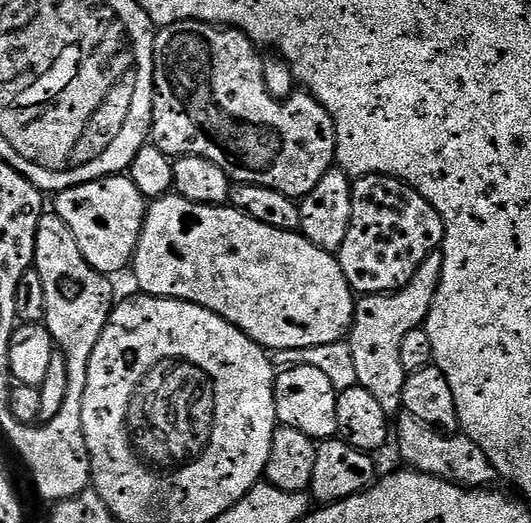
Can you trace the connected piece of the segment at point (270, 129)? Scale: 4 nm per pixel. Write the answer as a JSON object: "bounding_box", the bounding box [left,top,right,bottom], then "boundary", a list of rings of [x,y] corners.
{"bounding_box":[150,22,336,200],"boundary":[[[176,22],[173,26],[163,27],[157,33],[154,44],[154,84],[152,85],[154,93],[152,95],[150,142],[151,145],[157,146],[163,154],[168,155],[173,160],[184,158],[188,154],[210,160],[214,164],[218,164],[218,168],[222,168],[222,172],[226,172],[233,183],[274,188],[286,196],[302,200],[307,194],[314,192],[318,188],[318,182],[326,176],[326,172],[333,169],[336,160],[336,122],[330,116],[330,112],[326,112],[326,108],[322,108],[322,104],[313,94],[297,92],[283,101],[270,96],[264,79],[264,58],[259,52],[261,53],[257,43],[244,35],[241,30],[235,28],[210,22]]]}

